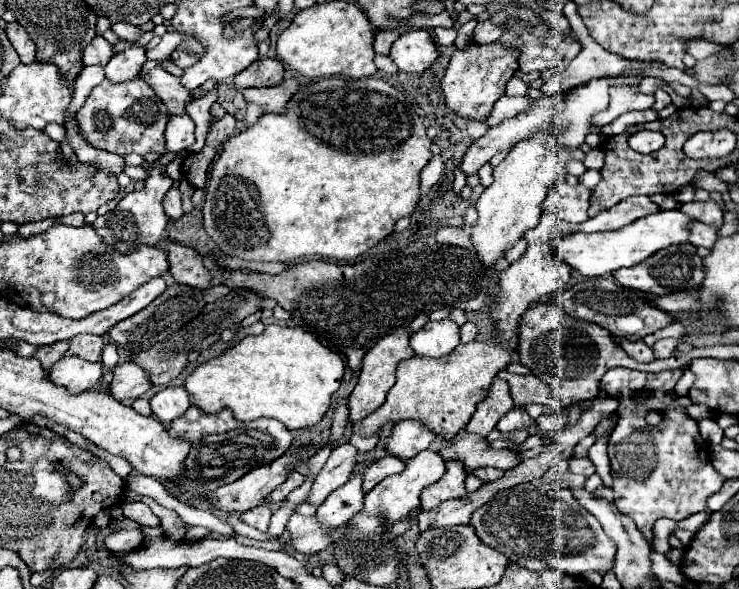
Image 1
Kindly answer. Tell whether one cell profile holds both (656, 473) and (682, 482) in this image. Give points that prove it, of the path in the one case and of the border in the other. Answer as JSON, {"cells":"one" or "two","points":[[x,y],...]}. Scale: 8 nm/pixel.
{"cells":"one","points":[[668,471]]}

